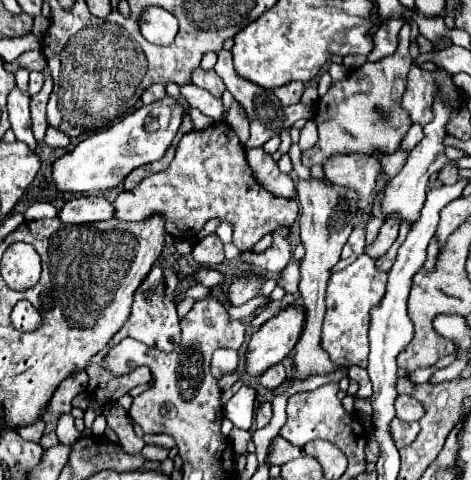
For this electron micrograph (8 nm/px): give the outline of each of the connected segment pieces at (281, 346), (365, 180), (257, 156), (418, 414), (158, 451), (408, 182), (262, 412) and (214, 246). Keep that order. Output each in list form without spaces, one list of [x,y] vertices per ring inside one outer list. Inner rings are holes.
[[[288,306],[262,324],[248,344],[246,372],[260,376],[272,364],[282,362],[296,346],[304,328],[304,308]]]
[[[336,154],[322,170],[330,182],[348,186],[360,194],[360,200],[368,200],[380,168],[380,162],[368,154]]]
[[[250,148],[246,150],[248,164],[254,172],[254,178],[272,194],[284,198],[293,198],[296,193],[295,183],[288,174],[282,174],[278,170],[276,160],[268,156],[262,148]]]
[[[398,396],[396,398],[396,412],[398,412],[400,420],[414,422],[424,416],[424,406],[418,400],[414,400],[412,396]]]
[[[146,444],[142,448],[142,454],[146,454],[144,458],[150,458],[150,460],[166,460],[168,458],[168,448],[162,448],[162,446],[154,446],[154,444]]]
[[[436,98],[436,102],[434,102],[434,120],[428,126],[424,126],[424,140],[408,154],[408,160],[406,160],[404,168],[384,188],[384,196],[380,200],[380,212],[382,212],[384,220],[396,216],[400,222],[408,222],[410,226],[414,226],[416,220],[420,218],[420,210],[422,210],[424,200],[426,200],[426,186],[428,186],[430,174],[438,172],[444,164],[448,164],[448,158],[444,156],[444,144],[442,144],[442,140],[446,136],[448,116],[450,116],[450,108],[446,106],[444,100]]]
[[[262,400],[258,404],[258,410],[256,410],[256,428],[264,428],[272,418],[272,404],[268,400]]]
[[[216,234],[206,236],[202,242],[198,242],[194,246],[192,258],[200,266],[218,266],[218,264],[222,264],[224,262],[224,250],[222,250],[220,238]]]

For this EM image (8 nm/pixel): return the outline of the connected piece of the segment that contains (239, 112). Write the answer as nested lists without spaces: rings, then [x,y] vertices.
[[[232,102],[232,106],[228,108],[228,114],[226,114],[226,122],[232,126],[232,130],[238,134],[242,146],[246,146],[248,142],[249,134],[249,120],[244,114],[244,110],[240,108],[238,102]]]

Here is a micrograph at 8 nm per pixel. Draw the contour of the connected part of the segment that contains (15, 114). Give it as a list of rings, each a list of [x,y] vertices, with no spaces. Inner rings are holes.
[[[14,86],[12,92],[8,94],[8,114],[16,140],[24,142],[28,148],[34,150],[36,140],[32,136],[32,124],[30,124],[30,96],[22,92],[18,86]]]

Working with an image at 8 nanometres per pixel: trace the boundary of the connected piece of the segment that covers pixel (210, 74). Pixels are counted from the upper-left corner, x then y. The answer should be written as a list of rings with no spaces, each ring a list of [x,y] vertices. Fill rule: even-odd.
[[[202,68],[192,70],[192,82],[200,88],[206,88],[216,98],[220,98],[222,92],[226,90],[224,82],[214,74],[214,70],[202,70]]]

